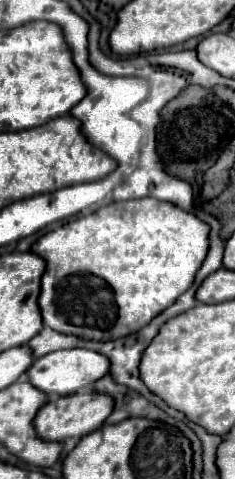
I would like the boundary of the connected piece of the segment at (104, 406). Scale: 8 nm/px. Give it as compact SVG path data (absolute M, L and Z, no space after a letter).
M94 391L56 397L52 401L46 401L40 407L40 411L34 417L34 429L42 441L64 441L68 437L82 437L96 431L112 413L112 407L114 407L114 401L110 401L110 397Z

